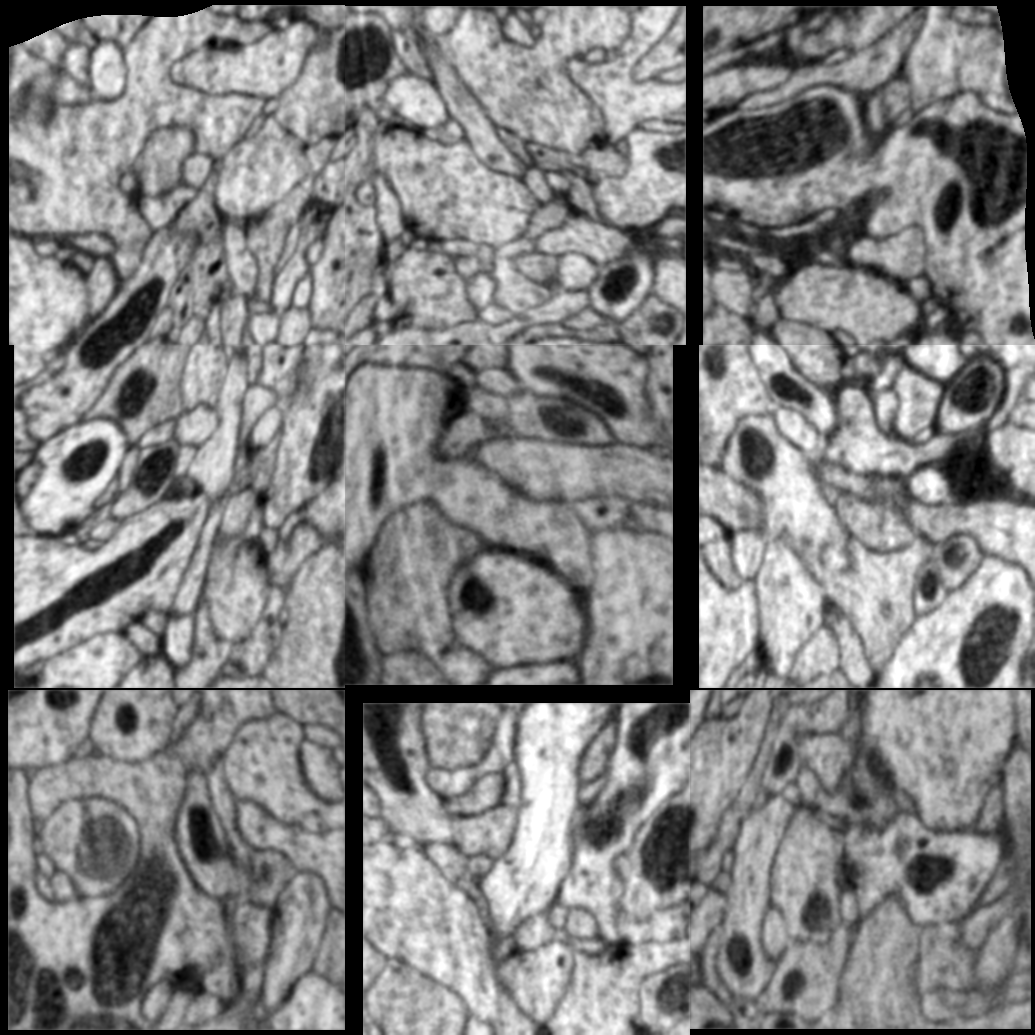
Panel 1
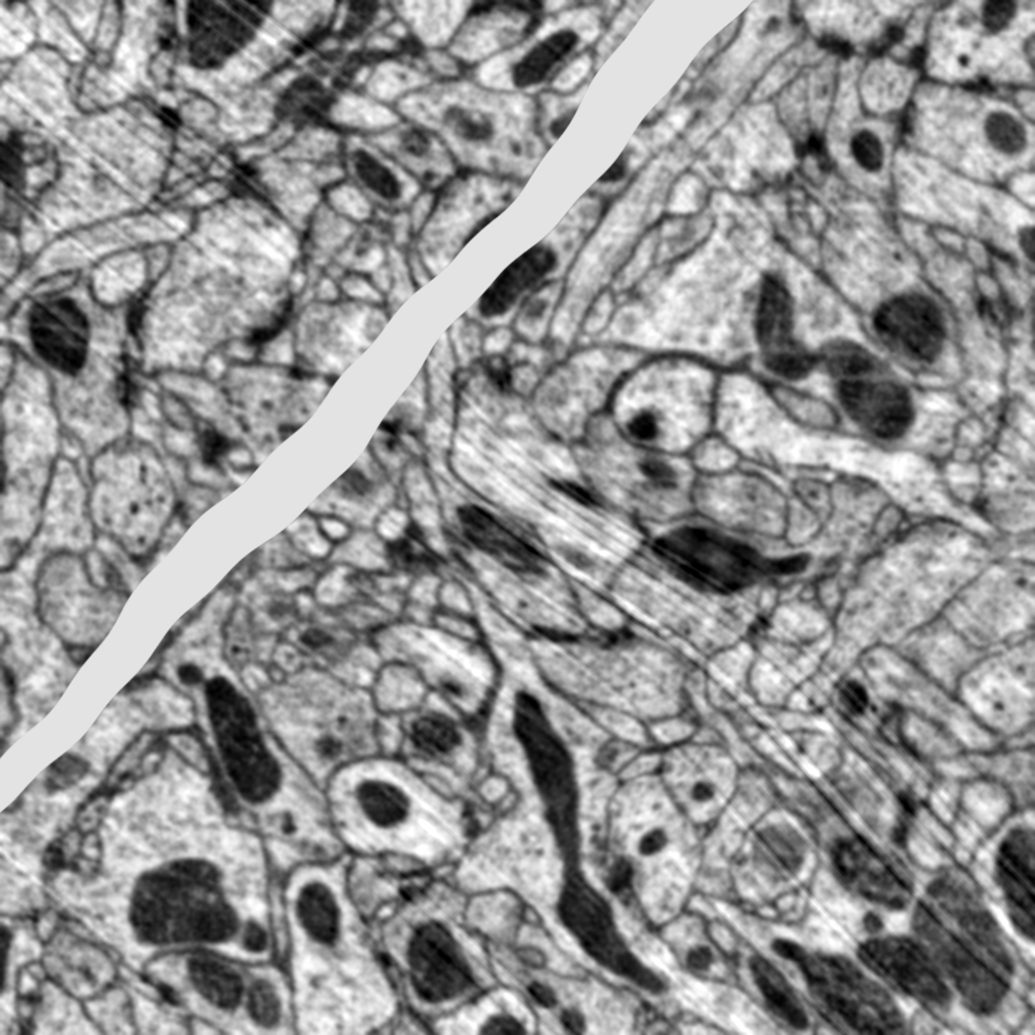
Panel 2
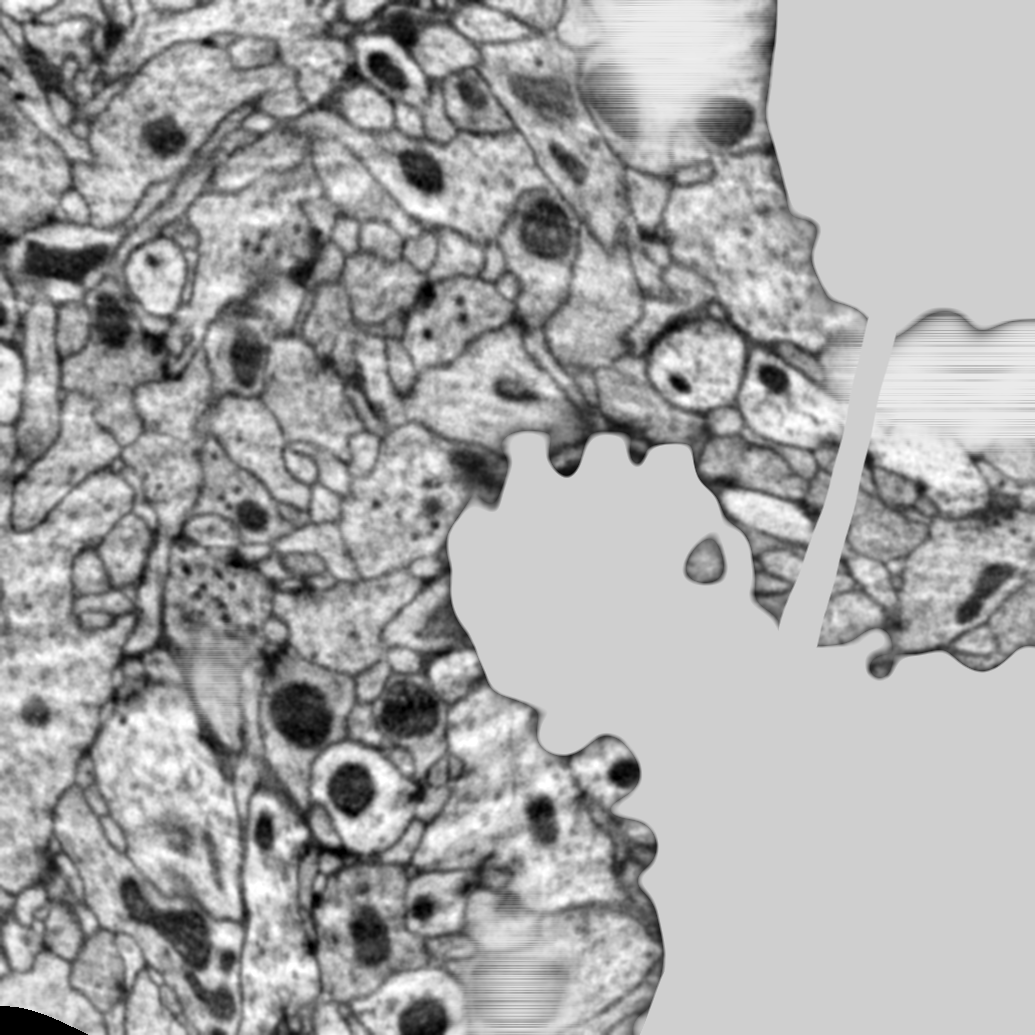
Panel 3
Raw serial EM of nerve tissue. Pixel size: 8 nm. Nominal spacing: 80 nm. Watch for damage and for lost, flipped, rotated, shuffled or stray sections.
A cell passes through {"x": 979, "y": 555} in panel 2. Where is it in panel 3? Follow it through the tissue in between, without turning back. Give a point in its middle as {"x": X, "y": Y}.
{"x": 955, "y": 579}

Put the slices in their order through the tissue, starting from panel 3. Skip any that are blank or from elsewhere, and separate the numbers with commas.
3, 1, 2

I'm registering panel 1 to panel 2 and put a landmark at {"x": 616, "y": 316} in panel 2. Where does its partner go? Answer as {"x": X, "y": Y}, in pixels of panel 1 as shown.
{"x": 608, "y": 523}

